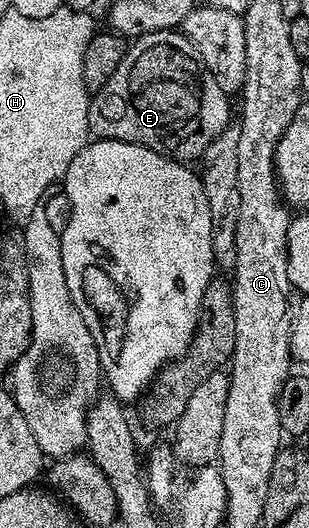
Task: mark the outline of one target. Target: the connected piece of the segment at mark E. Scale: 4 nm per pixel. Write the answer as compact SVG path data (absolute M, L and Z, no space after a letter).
M180 29L135 36L122 61L118 61L114 77L110 77L110 81L91 96L88 104L89 132L96 139L137 143L177 161L199 160L206 145L210 145L210 141L230 125L231 119L228 118L231 115L233 118L234 107L228 104L229 96L218 85L211 69L204 66L191 50L183 51L183 47L188 46L188 36Z

